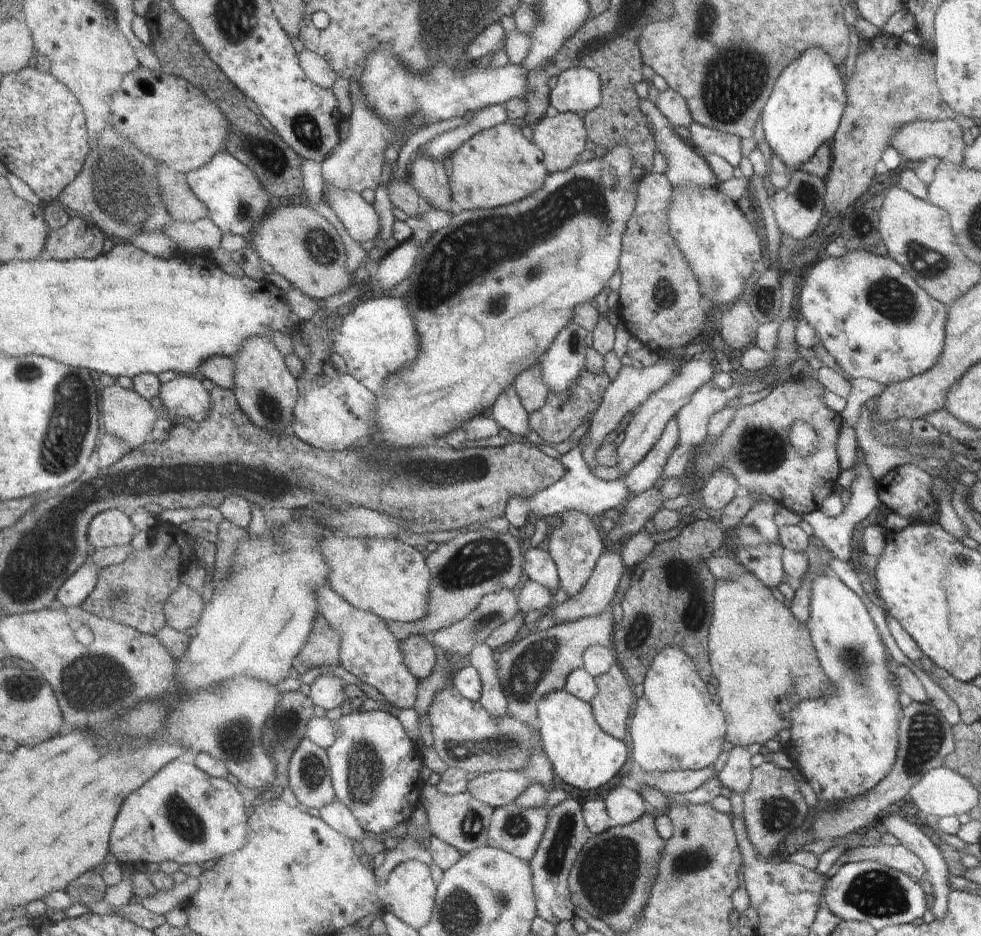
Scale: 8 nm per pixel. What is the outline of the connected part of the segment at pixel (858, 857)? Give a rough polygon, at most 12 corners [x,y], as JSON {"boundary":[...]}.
{"boundary":[[899,844],[851,847],[847,863],[877,861],[916,882],[923,863]]}

